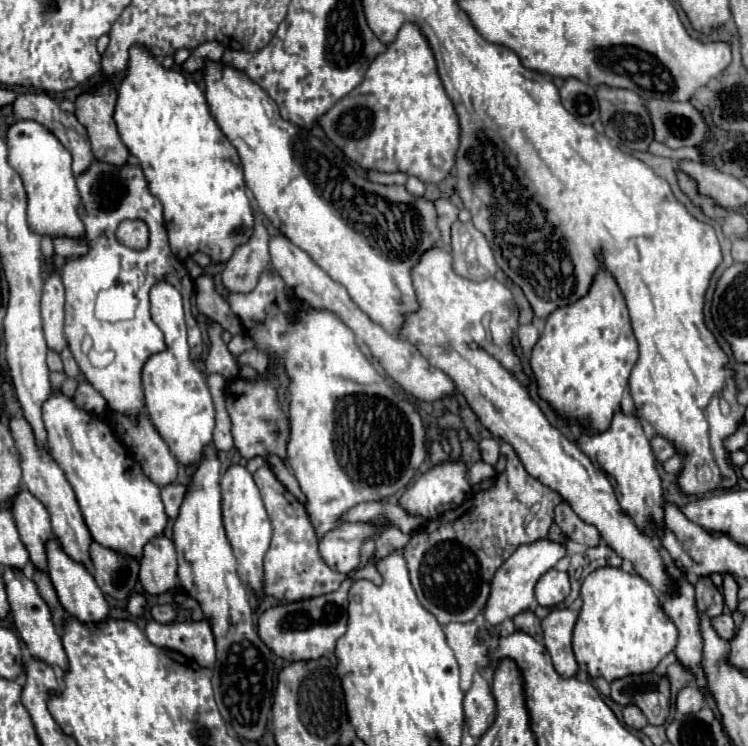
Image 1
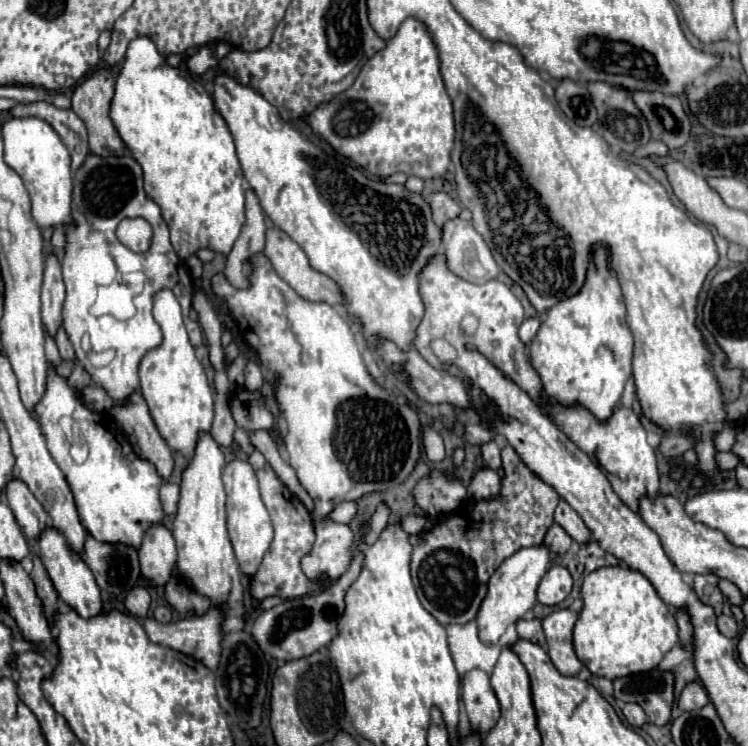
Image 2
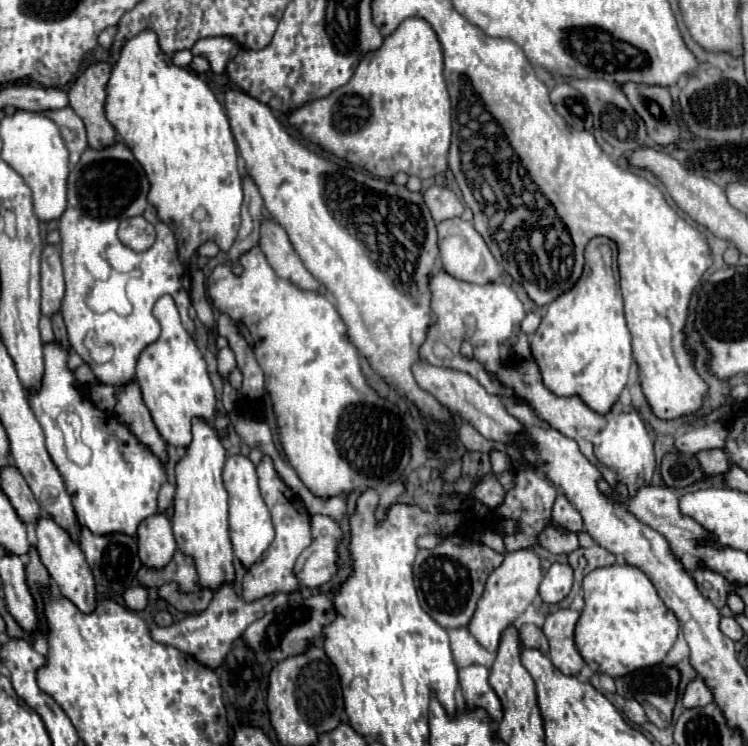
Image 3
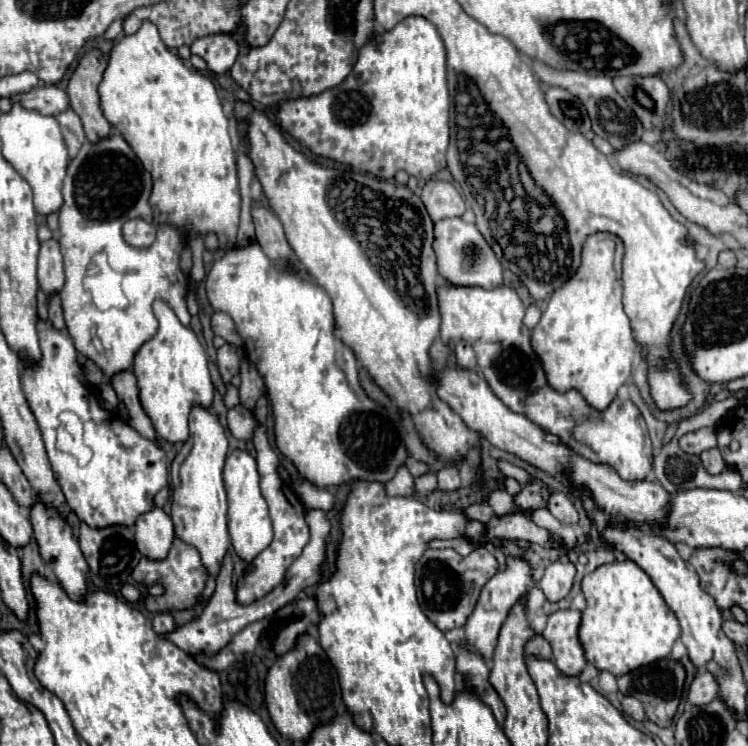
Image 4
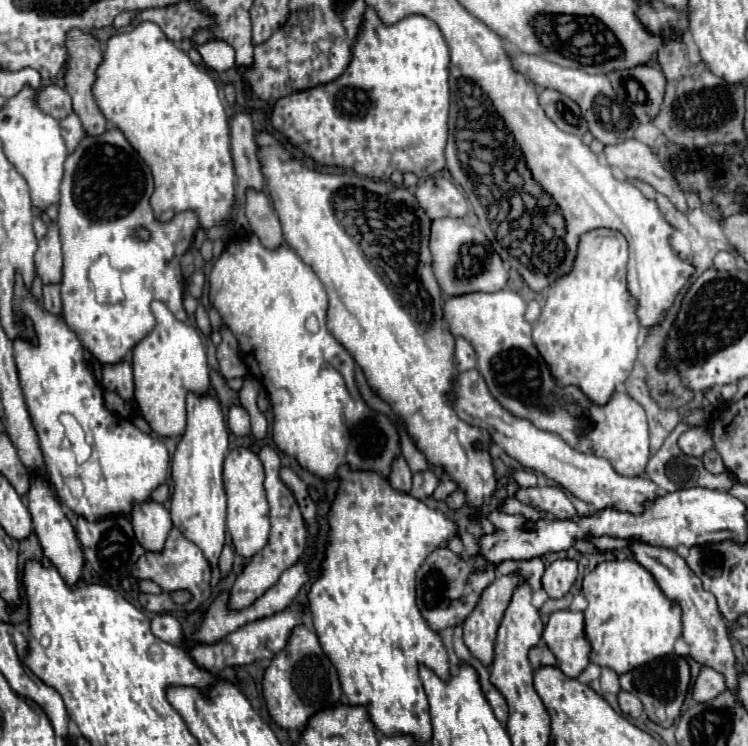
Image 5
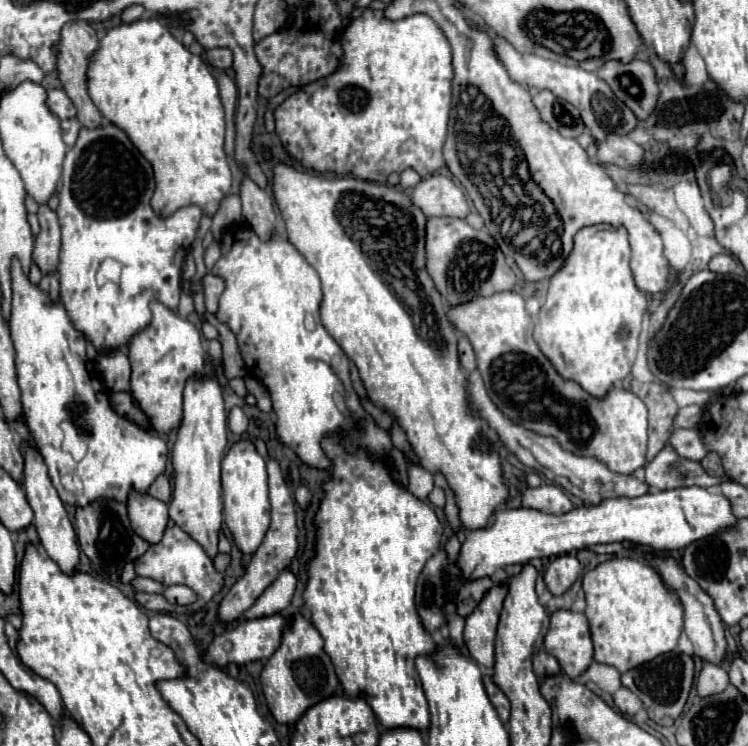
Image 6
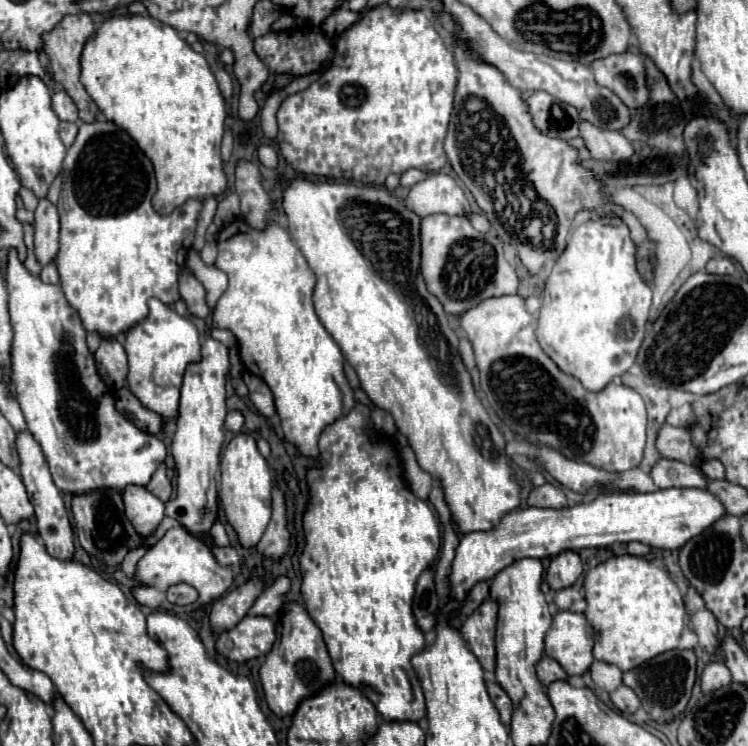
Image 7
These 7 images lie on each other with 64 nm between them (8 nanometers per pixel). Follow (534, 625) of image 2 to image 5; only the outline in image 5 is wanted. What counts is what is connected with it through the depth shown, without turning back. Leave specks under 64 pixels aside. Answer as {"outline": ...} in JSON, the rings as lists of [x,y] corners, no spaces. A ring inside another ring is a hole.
{"outline":[[[536,646],[530,652],[530,664],[532,668],[542,668],[542,666],[556,666],[554,654],[548,650],[548,646]]]}

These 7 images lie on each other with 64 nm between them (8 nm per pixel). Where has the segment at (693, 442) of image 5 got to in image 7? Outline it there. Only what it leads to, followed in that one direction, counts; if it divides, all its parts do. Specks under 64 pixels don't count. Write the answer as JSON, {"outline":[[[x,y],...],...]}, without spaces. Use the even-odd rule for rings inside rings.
{"outline":[[[662,424],[656,434],[656,450],[660,452],[660,458],[666,460],[678,460],[684,464],[700,462],[700,452],[694,448],[686,428]]]}

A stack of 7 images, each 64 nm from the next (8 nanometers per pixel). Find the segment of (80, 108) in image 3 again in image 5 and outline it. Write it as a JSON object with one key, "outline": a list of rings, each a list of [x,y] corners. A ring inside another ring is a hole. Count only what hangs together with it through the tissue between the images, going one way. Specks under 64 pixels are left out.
{"outline":[[[70,30],[68,38],[66,38],[66,50],[68,50],[68,60],[64,62],[64,84],[66,84],[66,92],[72,98],[72,106],[74,112],[78,114],[78,118],[82,120],[82,126],[86,130],[86,134],[98,136],[100,132],[106,130],[106,118],[102,116],[100,108],[96,106],[96,100],[92,96],[92,84],[96,80],[96,68],[100,66],[102,60],[102,48],[100,42],[86,30]]]}

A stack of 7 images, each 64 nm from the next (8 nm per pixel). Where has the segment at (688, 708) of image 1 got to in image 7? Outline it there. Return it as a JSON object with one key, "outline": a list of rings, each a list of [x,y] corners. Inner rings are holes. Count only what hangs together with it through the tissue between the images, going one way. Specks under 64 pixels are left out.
{"outline":[[[710,662],[704,668],[704,674],[700,678],[702,682],[702,692],[712,692],[712,688],[722,688],[724,684],[732,682],[732,674],[726,664],[722,662]]]}

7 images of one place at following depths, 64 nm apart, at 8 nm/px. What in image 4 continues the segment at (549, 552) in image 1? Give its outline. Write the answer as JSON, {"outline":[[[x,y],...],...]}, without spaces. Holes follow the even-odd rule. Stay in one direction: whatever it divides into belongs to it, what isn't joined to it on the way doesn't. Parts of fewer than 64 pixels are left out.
{"outline":[[[508,558],[508,568],[504,572],[498,572],[492,580],[488,580],[488,584],[482,588],[482,594],[478,598],[474,612],[468,616],[468,620],[464,624],[466,642],[472,648],[472,652],[482,656],[484,660],[492,660],[492,654],[494,654],[494,648],[498,642],[498,632],[500,632],[512,604],[516,604],[516,600],[520,600],[520,596],[526,596],[532,586],[534,586],[534,580],[530,576],[530,564],[520,558]]]}

